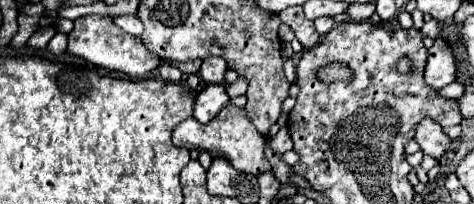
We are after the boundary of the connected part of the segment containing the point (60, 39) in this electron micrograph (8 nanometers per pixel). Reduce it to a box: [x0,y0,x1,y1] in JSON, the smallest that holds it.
[47,32,68,55]

